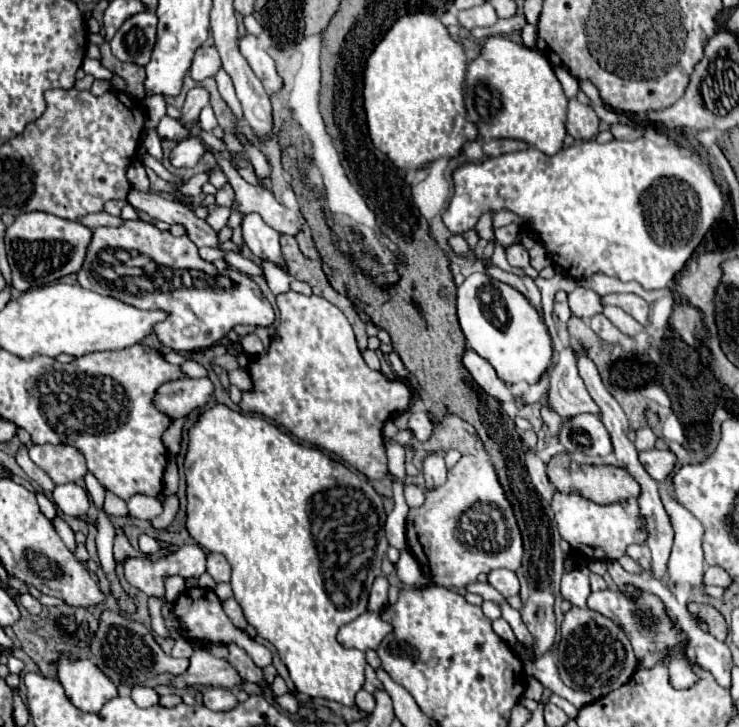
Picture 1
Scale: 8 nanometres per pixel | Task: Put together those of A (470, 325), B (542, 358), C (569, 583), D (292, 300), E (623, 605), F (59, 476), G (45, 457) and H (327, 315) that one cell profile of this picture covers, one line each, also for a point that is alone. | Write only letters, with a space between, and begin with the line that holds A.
A B
C
D H
E
F G

